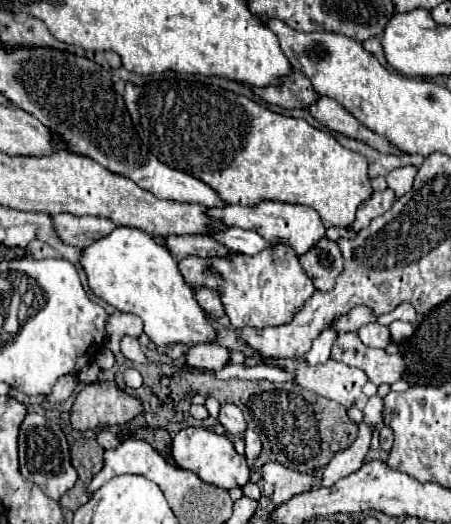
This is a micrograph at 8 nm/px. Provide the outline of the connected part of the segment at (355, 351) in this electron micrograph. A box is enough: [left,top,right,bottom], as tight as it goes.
[333,332,405,384]

